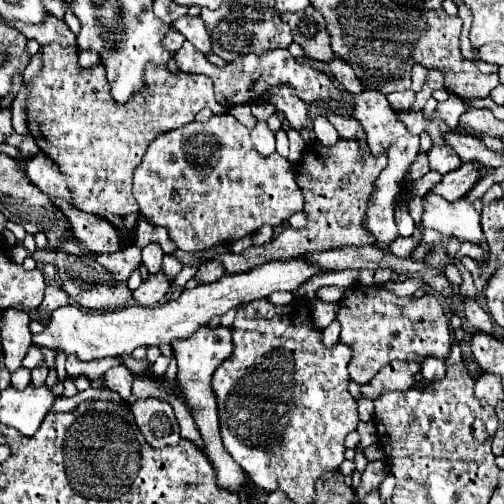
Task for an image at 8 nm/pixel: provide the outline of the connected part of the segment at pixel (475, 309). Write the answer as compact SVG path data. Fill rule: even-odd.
M464 299L464 315L466 315L468 327L484 331L484 333L492 333L490 315L484 309L480 309L480 305L474 299Z

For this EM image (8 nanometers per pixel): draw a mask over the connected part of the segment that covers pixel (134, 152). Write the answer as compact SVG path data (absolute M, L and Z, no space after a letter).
M48 43L40 47L40 55L42 55L42 69L30 81L30 93L26 97L28 131L36 139L42 153L48 155L54 163L58 163L60 171L64 173L72 193L72 207L106 219L122 233L122 239L126 241L124 233L134 237L132 233L140 217L138 203L132 195L132 173L142 161L148 145L158 135L194 121L196 113L202 107L210 107L214 115L222 115L228 109L216 103L212 83L206 75L190 75L182 71L170 73L168 67L150 65L146 67L146 91L142 93L136 91L126 103L118 105L110 95L110 85L102 63L96 63L94 67L88 69L78 67L78 47L62 47L58 43Z

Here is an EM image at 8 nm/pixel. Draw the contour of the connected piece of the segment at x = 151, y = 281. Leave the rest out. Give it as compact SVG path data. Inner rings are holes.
M158 271L158 275L150 275L132 295L138 305L154 307L166 297L170 287L172 287L172 279L164 271Z

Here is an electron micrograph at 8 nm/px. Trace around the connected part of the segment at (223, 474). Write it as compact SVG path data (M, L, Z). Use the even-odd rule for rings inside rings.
M200 327L190 339L180 339L178 343L172 343L172 351L174 357L178 361L178 383L180 383L180 393L184 395L190 411L194 413L194 421L200 429L200 435L204 439L206 445L206 457L210 459L210 463L216 469L216 477L218 477L218 487L226 487L226 489L234 489L234 491L244 491L244 483L246 483L246 473L238 467L238 463L234 463L234 459L230 457L230 453L224 449L222 437L220 437L220 425L218 425L218 409L216 409L216 397L212 391L212 373L216 371L216 367L230 357L234 345L232 345L232 331L224 329L224 327Z

